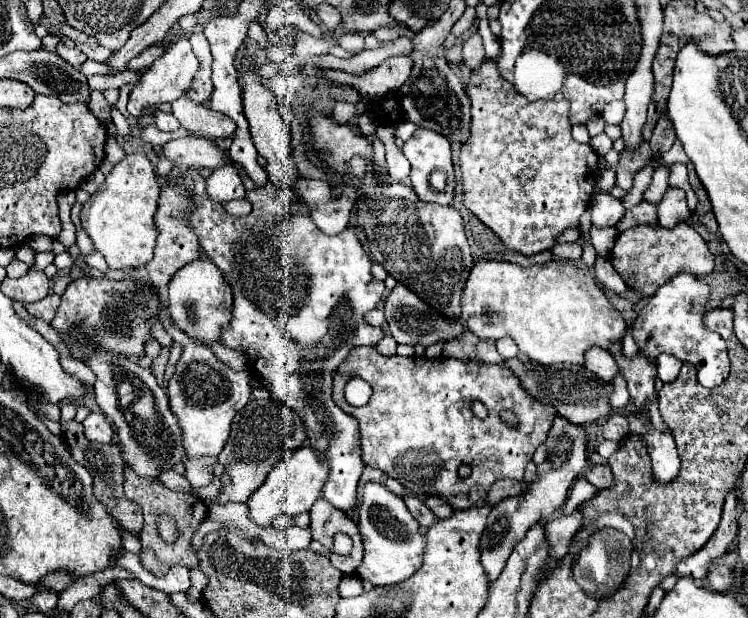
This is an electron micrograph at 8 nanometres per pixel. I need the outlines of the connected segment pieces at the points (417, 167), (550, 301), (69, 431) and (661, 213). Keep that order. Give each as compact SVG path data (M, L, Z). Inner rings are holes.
M418 128L414 132L414 136L404 142L404 156L408 158L408 162L412 164L412 172L410 172L410 180L412 180L412 188L416 190L418 198L424 200L424 202L436 202L436 204L452 204L454 200L454 186L456 186L456 180L454 180L454 166L452 166L452 156L450 156L450 140L428 130L428 128ZM432 172L444 172L446 174L446 186L444 190L434 190L432 184L430 184L430 174Z
M476 258L462 290L462 322L466 328L476 334L480 340L498 340L498 338L512 338L520 352L528 354L536 364L550 366L550 364L582 364L584 352L590 346L602 346L608 350L610 340L622 340L626 332L626 322L622 314L610 304L602 286L576 266L550 260L544 264L532 264L528 268L518 266L514 262L498 262L498 260L484 260Z
M60 420L60 426L62 426L62 432L64 432L64 440L68 444L68 450L70 454L84 466L90 470L92 478L94 478L94 496L98 502L102 502L106 506L106 510L126 528L130 530L132 534L138 536L138 530L142 528L142 508L130 500L126 500L124 492L122 492L122 486L124 486L124 474L122 474L122 468L124 468L124 462L122 462L122 450L118 450L118 442L110 442L110 444L98 444L98 442L90 442L86 436L84 436L84 428L82 424L78 424L76 420L72 422L64 422Z
M668 188L662 202L658 204L658 222L662 228L674 228L678 222L690 220L690 210L686 206L686 194L680 188Z

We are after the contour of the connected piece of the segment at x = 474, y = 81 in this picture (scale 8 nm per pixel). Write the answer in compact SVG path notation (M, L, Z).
M484 60L482 66L472 72L470 82L466 84L466 94L472 100L472 136L460 150L466 208L494 230L508 250L534 256L552 248L564 230L578 228L580 216L590 206L600 170L592 146L576 142L570 134L568 100L526 100L498 74L494 60Z

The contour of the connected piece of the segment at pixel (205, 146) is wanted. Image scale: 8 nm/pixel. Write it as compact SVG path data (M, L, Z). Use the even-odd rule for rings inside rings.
M184 136L178 140L170 140L162 146L162 154L174 164L182 164L184 168L220 168L226 164L228 152L218 150L212 140L200 136Z

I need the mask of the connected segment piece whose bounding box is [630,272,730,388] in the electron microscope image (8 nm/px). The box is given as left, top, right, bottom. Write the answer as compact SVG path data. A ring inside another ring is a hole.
M678 274L670 282L658 288L658 292L648 300L648 304L640 310L638 318L630 326L630 332L640 348L650 360L656 360L658 354L668 352L684 362L692 362L698 366L698 382L706 388L716 388L726 380L730 362L726 354L726 344L720 334L702 326L702 308L708 300L710 288L706 280L694 278L692 274Z

